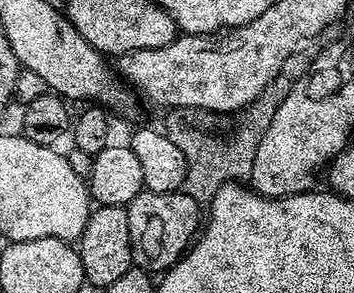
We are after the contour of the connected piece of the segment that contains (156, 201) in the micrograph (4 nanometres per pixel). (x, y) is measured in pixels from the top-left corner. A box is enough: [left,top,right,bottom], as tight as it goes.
[126,189,202,272]

